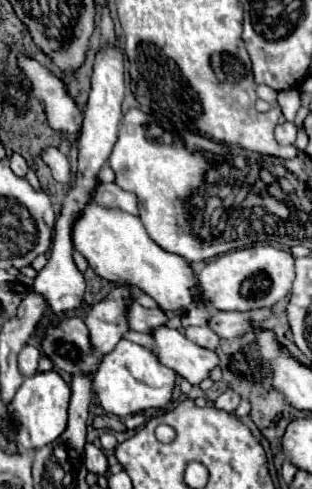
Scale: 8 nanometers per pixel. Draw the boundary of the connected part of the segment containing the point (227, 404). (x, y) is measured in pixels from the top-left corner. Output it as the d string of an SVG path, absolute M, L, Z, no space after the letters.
M229 389L216 399L216 401L214 402L214 406L217 409L222 409L232 413L240 404L240 401L241 397L232 389Z

